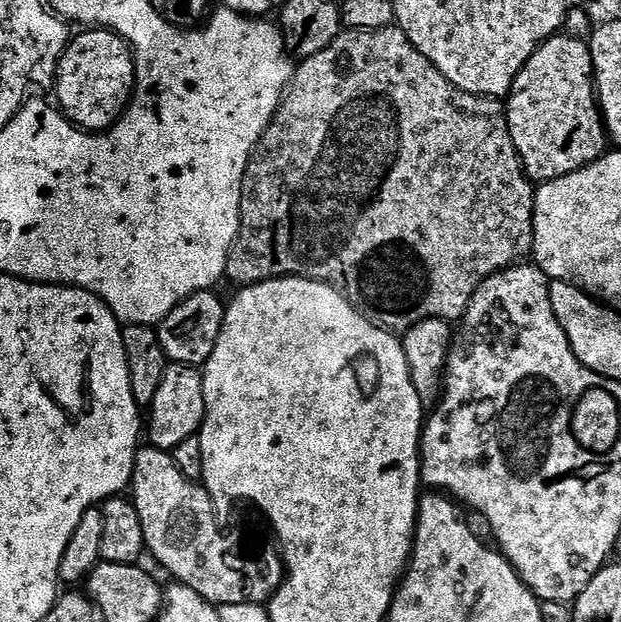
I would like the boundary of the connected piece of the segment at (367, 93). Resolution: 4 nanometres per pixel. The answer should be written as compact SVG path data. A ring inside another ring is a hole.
M396 26L354 32L343 30L319 54L304 57L296 65L295 79L276 116L267 126L260 144L249 159L241 191L241 225L237 240L229 252L225 276L236 286L258 284L284 276L302 276L338 288L375 326L394 334L404 334L427 319L457 322L464 317L471 298L479 286L496 272L512 268L524 261L533 250L533 198L534 181L521 167L521 159L511 142L507 108L500 99L476 96L459 90L439 71L407 38L404 30Z

